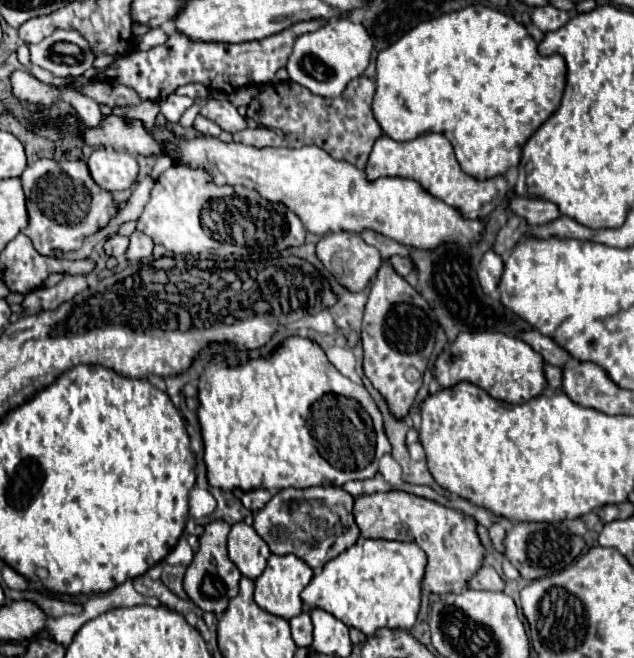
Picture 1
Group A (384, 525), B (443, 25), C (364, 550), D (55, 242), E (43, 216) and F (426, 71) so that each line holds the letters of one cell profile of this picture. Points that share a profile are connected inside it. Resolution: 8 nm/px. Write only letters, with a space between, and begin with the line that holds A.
A
B F
C
D E

